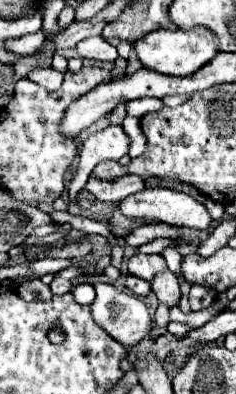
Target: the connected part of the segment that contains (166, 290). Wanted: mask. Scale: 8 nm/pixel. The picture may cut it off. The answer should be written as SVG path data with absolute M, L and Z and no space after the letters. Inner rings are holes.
M171 271L159 273L153 281L151 281L151 289L157 295L159 303L167 305L167 307L179 307L179 299L181 299L181 291L179 291L179 283L177 277Z

